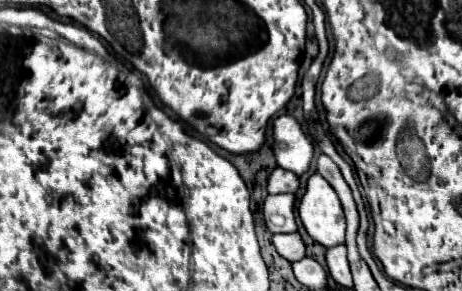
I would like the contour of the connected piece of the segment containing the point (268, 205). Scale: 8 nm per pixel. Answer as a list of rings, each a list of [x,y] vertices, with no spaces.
[[[277,194],[277,196],[267,196],[265,206],[265,224],[267,228],[277,234],[277,232],[297,232],[297,222],[295,222],[295,196],[293,194]]]

